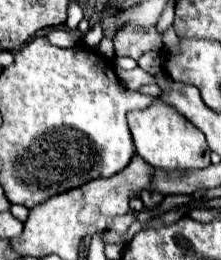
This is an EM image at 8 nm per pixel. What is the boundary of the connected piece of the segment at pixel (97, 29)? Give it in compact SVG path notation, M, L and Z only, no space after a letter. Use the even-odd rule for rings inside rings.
M102 18L85 34L84 42L88 47L96 48L103 38L103 30L101 27Z

